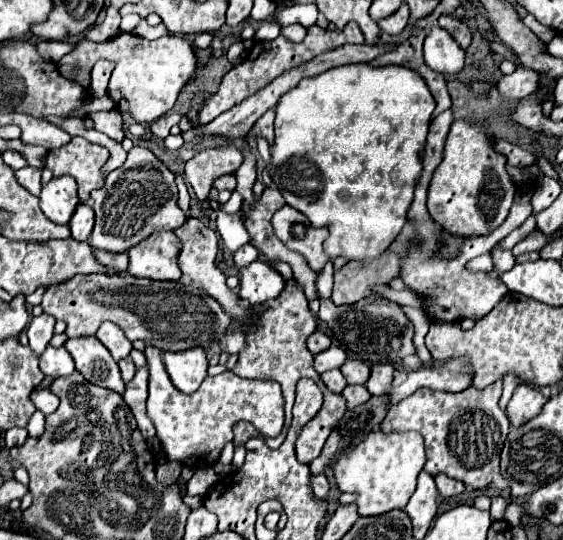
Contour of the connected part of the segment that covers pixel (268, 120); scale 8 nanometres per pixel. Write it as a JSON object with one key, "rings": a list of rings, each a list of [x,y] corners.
{"rings":[[[270,109],[270,111],[266,111],[256,123],[254,123],[254,127],[252,127],[252,135],[254,137],[264,137],[270,145],[274,145],[274,127],[272,127],[272,123],[274,123],[274,109]]]}

